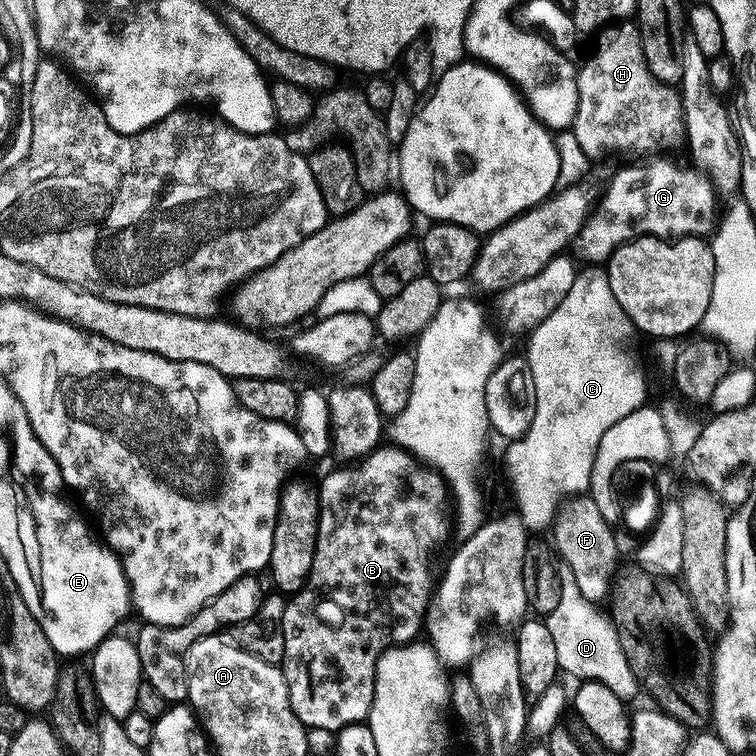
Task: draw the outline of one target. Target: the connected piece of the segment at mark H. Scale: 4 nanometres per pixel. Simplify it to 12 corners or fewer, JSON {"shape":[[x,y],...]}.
{"shape":[[620,22],[579,69],[575,143],[651,157],[686,140],[681,93]]}

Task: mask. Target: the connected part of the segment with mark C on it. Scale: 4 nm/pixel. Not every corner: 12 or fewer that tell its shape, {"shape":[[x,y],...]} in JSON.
{"shape":[[577,275],[531,333],[536,413],[504,464],[525,528],[588,492],[645,407],[634,329]]}

